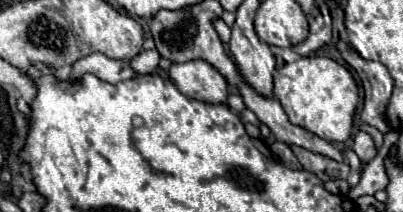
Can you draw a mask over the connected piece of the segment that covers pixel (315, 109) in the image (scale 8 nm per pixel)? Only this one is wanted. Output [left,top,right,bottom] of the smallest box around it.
[274,56,358,142]

